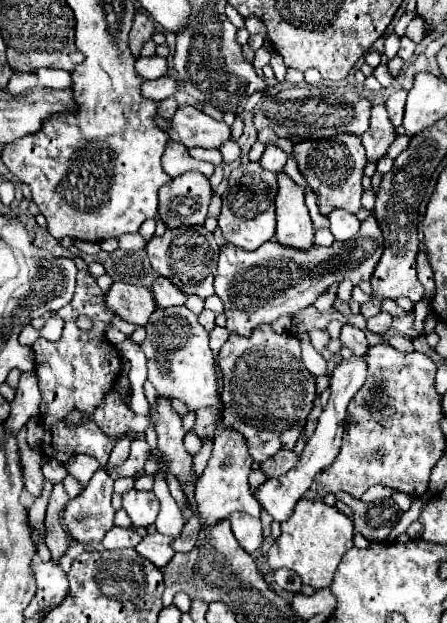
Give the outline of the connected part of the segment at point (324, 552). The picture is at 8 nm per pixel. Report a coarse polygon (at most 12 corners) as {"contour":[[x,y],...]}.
{"contour":[[301,499],[267,553],[305,585],[331,585],[353,521]]}

